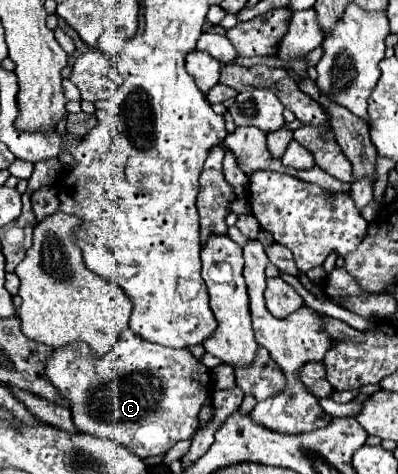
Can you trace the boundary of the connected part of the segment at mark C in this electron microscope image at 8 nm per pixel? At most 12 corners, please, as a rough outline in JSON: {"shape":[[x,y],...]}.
{"shape":[[130,330],[54,350],[80,432],[140,458],[192,438],[210,370]]}

